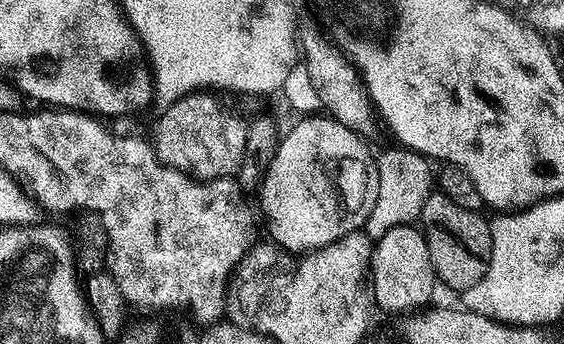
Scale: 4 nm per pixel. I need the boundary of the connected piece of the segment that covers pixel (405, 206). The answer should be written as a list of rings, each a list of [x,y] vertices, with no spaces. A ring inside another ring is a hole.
[[[394,147],[383,154],[378,154],[376,165],[378,167],[377,201],[373,211],[370,212],[363,231],[372,241],[381,241],[389,231],[414,224],[424,207],[425,199],[433,191],[435,175],[432,164],[426,157],[402,147]]]

